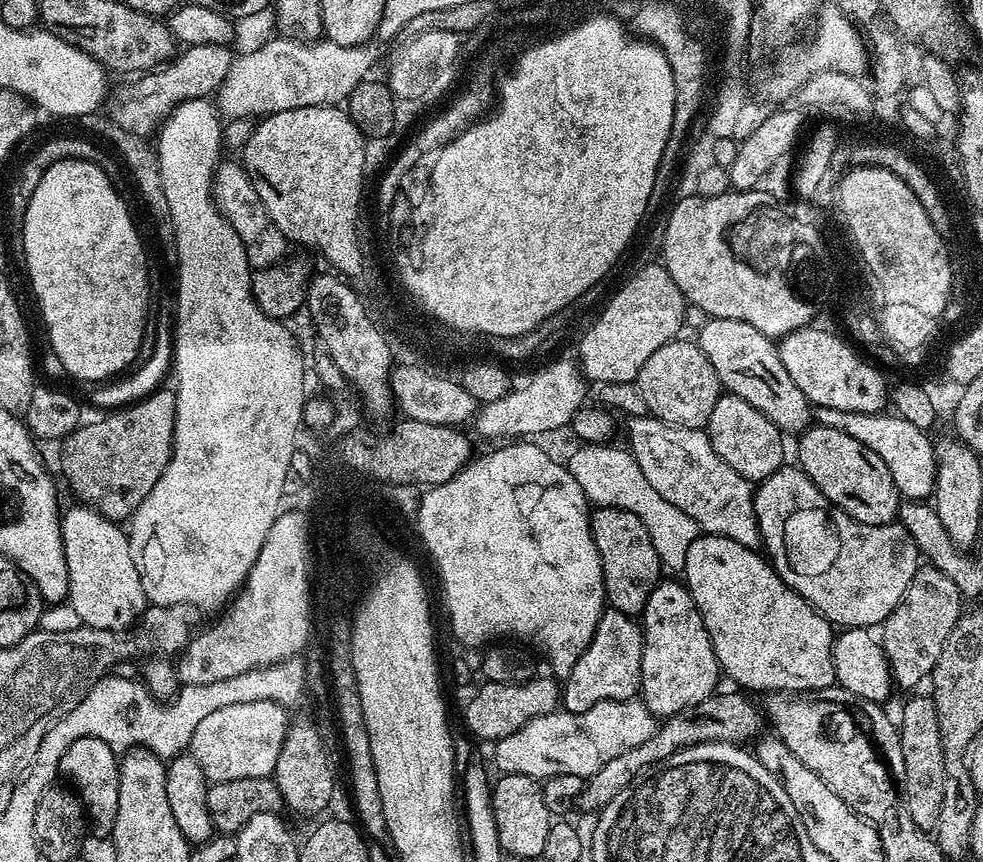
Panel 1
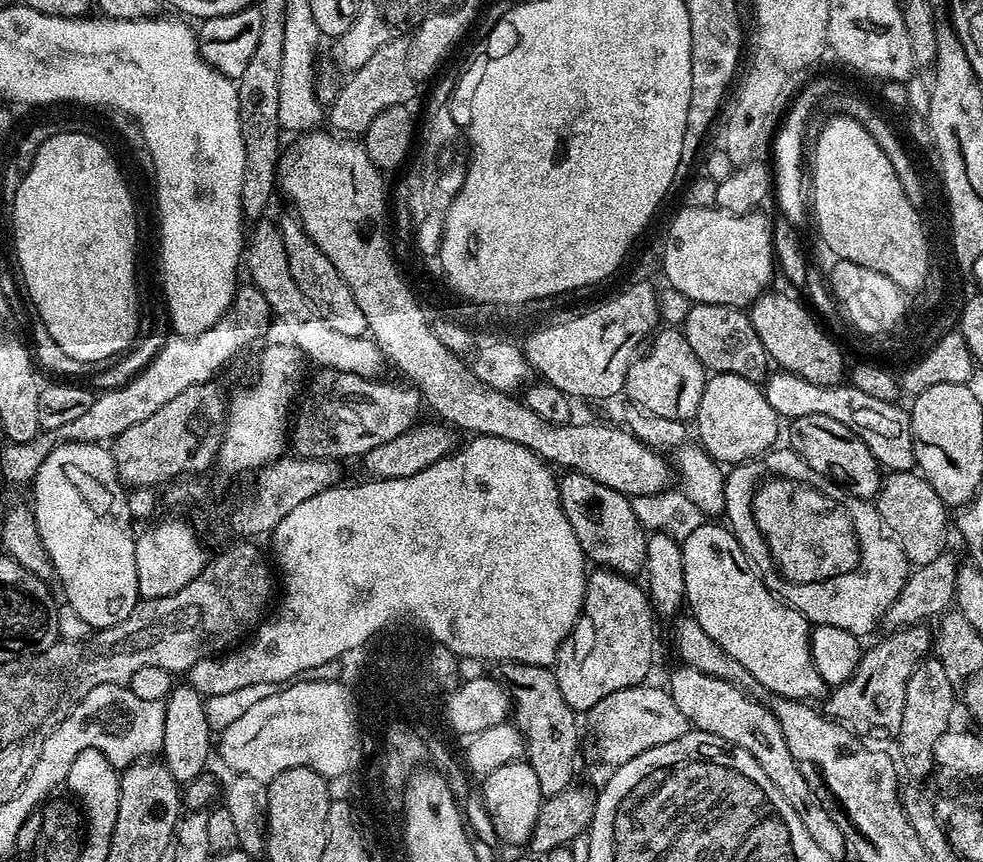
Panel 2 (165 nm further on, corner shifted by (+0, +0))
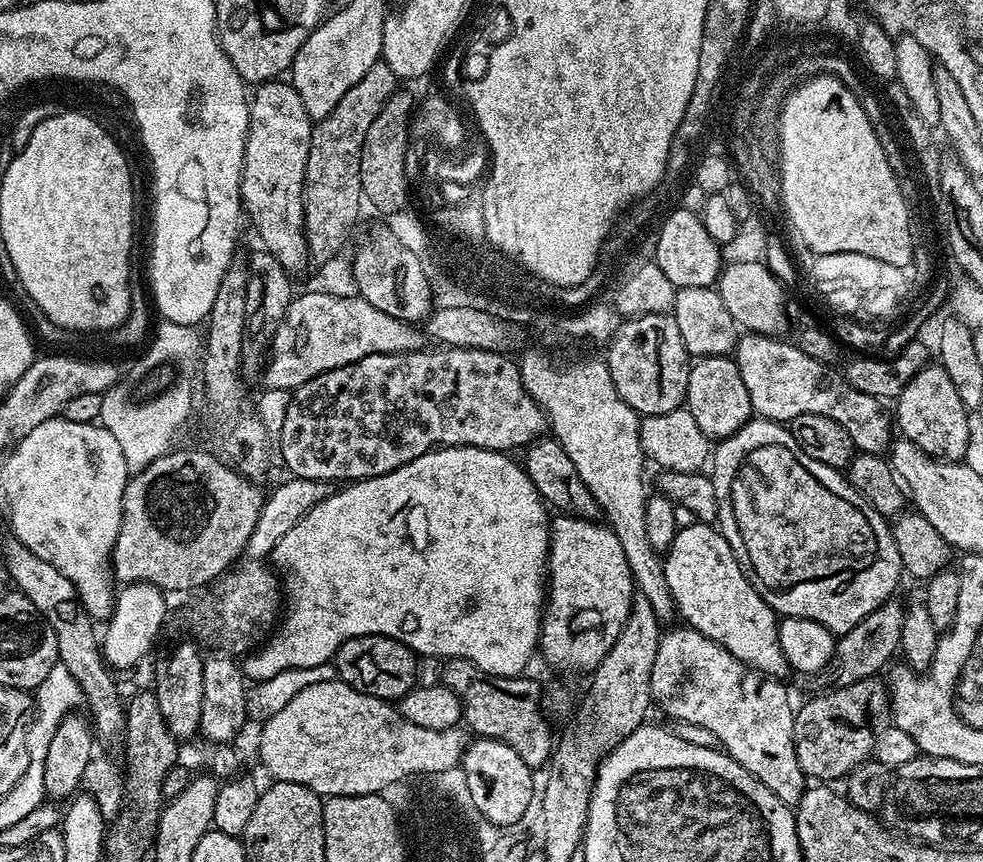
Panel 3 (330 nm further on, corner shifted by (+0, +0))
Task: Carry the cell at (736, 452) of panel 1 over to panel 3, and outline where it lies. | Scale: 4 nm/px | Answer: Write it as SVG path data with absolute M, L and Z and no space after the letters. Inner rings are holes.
M731 355L702 356L689 367L686 406L690 410L690 414L694 414L694 422L698 422L702 434L706 434L709 441L712 442L719 442L727 436L733 436L739 428L747 424L754 416L750 394L746 394L746 382L742 382L742 374Z

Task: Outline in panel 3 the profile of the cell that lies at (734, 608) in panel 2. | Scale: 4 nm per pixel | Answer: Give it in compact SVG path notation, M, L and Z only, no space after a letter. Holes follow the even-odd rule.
M697 522L679 529L663 561L672 603L687 627L718 642L734 658L765 676L789 675L786 654L778 642L778 614L754 590L719 527Z

